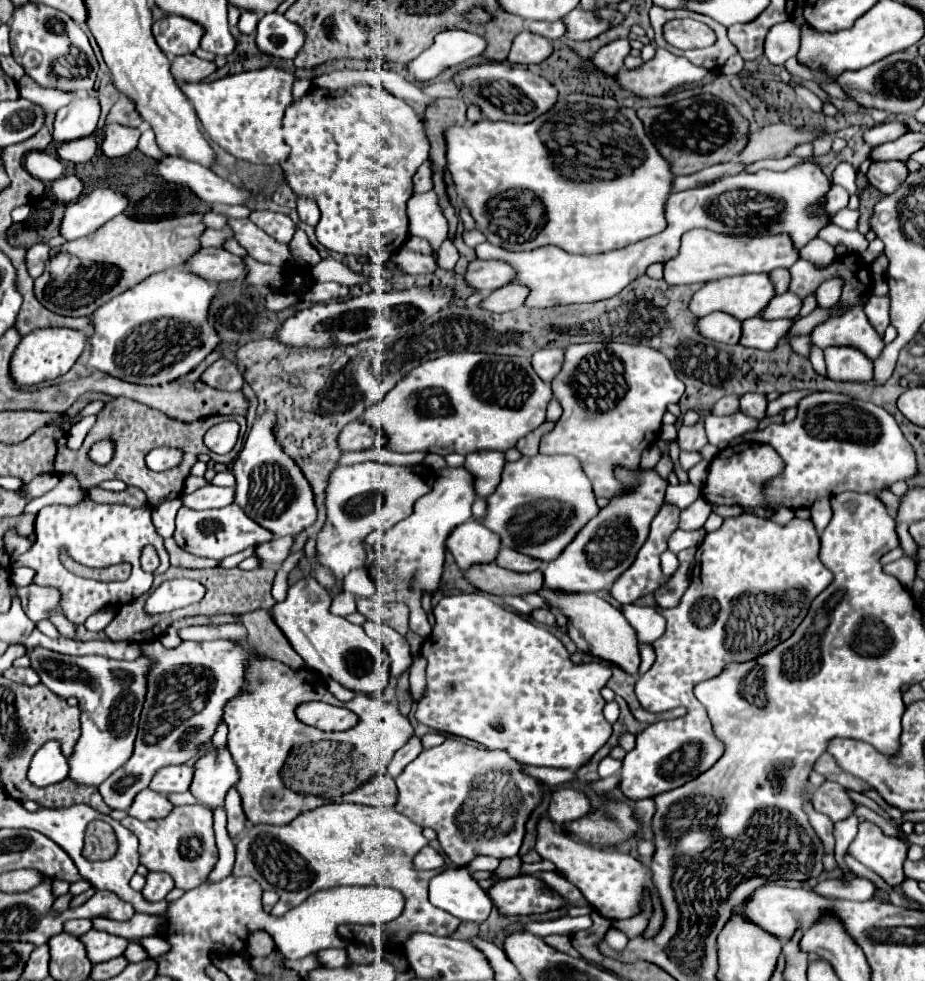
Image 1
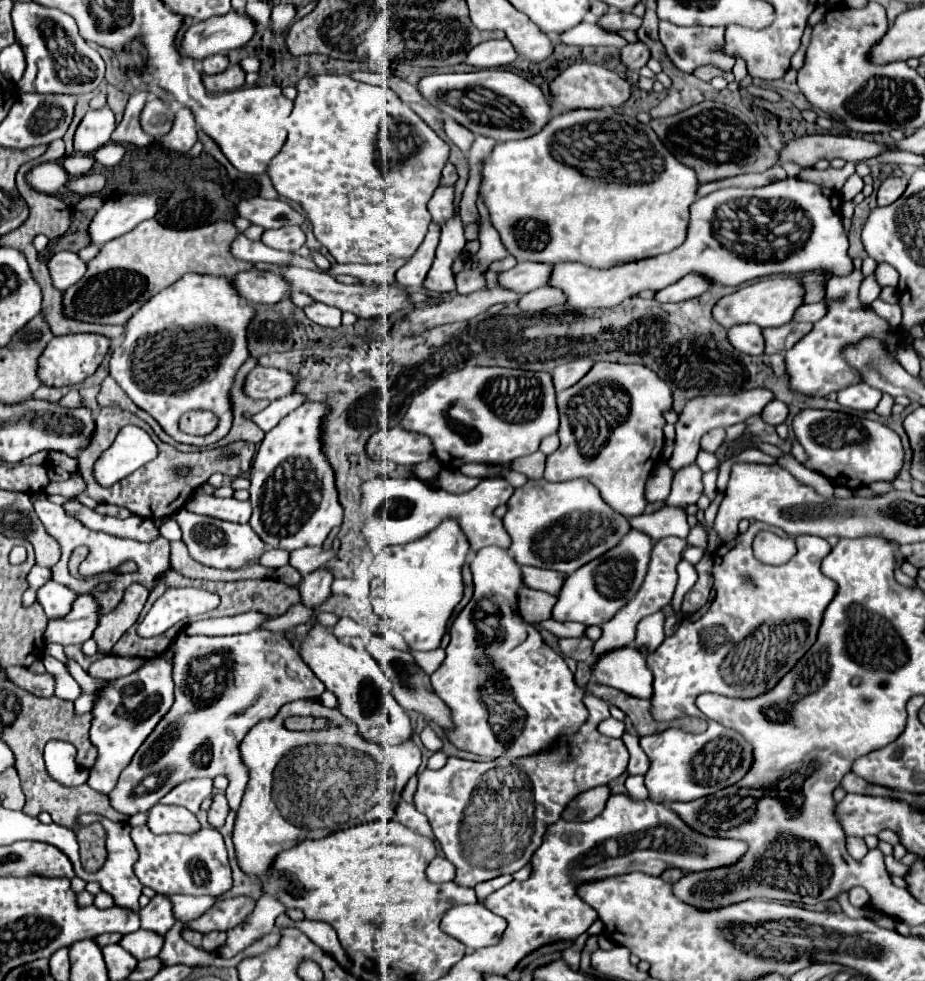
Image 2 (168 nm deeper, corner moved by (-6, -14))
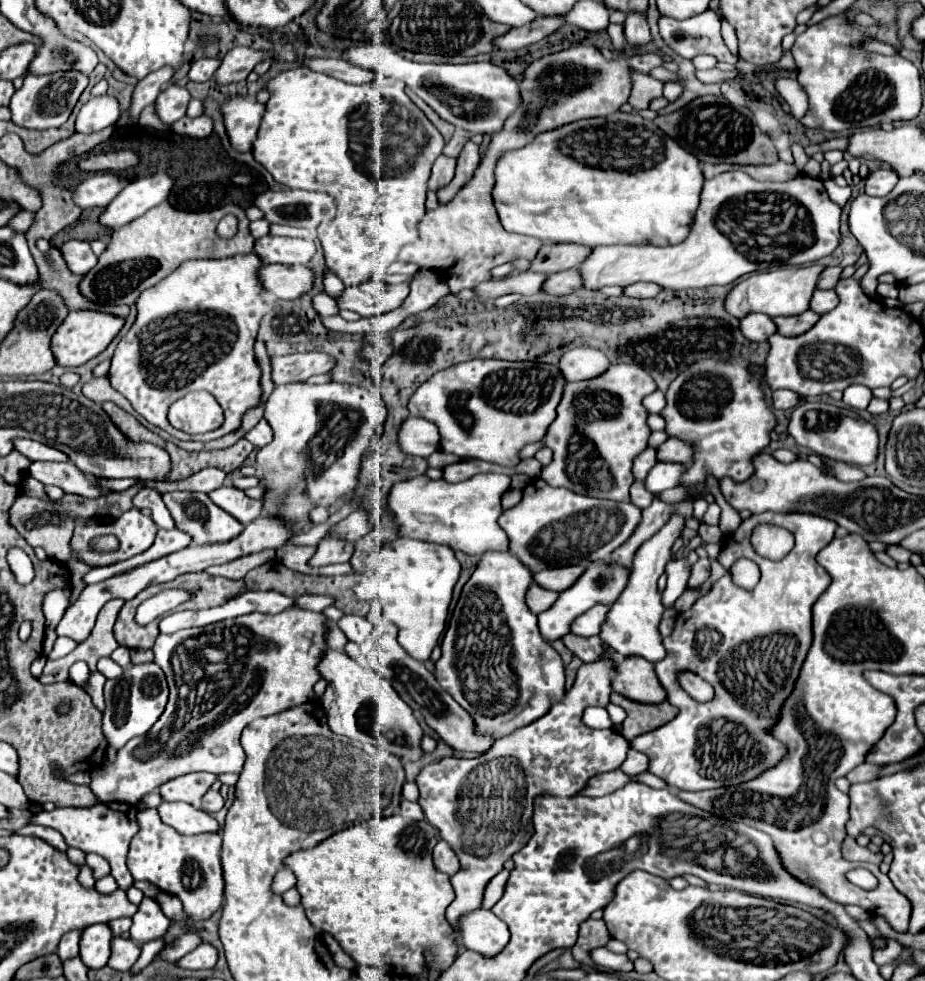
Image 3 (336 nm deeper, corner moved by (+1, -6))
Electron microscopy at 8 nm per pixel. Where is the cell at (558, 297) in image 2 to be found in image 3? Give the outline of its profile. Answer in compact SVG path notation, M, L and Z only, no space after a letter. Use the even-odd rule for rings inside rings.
M565 270L565 272L551 274L551 276L547 276L547 284L543 284L543 292L553 294L553 296L571 294L577 288L581 288L581 278L579 278L577 270Z

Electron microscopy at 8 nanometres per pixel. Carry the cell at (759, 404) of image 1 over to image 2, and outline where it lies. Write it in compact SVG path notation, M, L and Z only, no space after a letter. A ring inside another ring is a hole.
M772 400L764 410L762 410L762 420L772 424L772 426L778 426L782 424L786 418L788 418L788 404L784 404L782 400Z

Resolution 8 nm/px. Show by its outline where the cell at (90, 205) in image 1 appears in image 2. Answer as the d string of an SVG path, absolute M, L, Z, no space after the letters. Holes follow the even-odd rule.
M126 194L108 200L90 224L92 244L104 246L106 242L130 232L136 224L154 218L158 212L158 198L154 194Z

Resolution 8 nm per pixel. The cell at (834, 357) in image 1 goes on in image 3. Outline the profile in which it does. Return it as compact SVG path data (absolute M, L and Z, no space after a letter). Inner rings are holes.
M849 386L843 390L843 404L849 406L849 408L855 408L855 410L865 410L867 404L871 402L873 394L867 386Z

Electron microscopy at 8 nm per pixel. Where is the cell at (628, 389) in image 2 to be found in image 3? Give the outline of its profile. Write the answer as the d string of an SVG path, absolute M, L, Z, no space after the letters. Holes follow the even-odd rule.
M623 362L611 364L611 368L603 372L603 376L581 382L567 382L567 388L563 390L563 400L557 408L557 418L545 434L545 444L553 450L553 462L543 466L541 478L551 486L563 486L585 496L629 502L629 488L635 482L635 476L631 472L633 458L647 448L647 440L651 436L651 428L647 426L649 412L645 410L641 400L655 390L655 380L643 368Z

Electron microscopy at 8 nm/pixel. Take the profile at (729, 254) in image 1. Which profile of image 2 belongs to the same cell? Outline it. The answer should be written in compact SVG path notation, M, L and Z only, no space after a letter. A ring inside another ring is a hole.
M684 276L682 280L670 284L668 288L664 290L658 290L654 294L654 300L664 304L664 302L682 302L682 300L688 300L688 298L696 298L700 296L702 292L706 292L712 284L702 280L702 276Z

